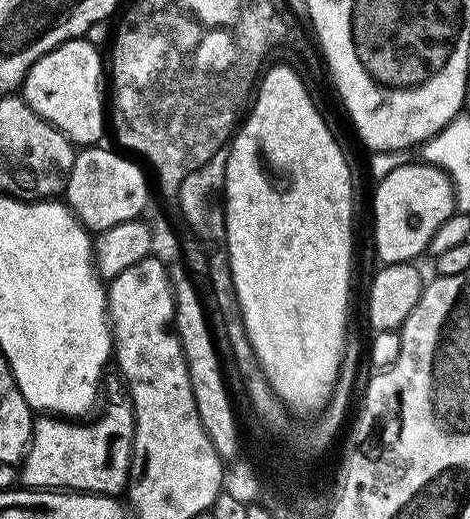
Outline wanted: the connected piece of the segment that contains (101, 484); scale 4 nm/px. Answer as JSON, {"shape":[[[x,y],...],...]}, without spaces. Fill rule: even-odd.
{"shape":[[[122,383],[106,385],[107,416],[92,424],[76,422],[71,418],[60,418],[43,414],[32,423],[31,445],[19,469],[19,480],[27,490],[70,490],[73,492],[98,492],[100,494],[119,494],[127,487],[127,476],[131,473],[131,451],[135,433],[135,408],[130,395]]]}

